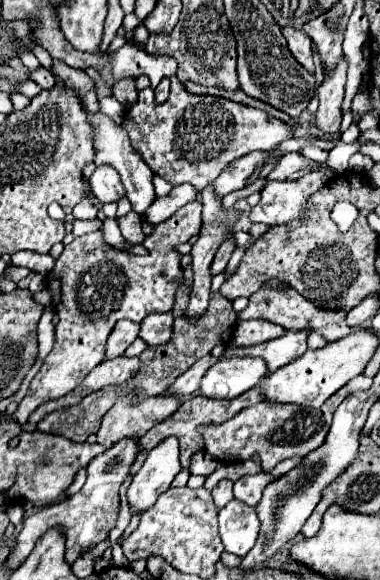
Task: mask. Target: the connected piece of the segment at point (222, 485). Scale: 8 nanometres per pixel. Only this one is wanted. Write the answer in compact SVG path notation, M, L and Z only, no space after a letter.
M220 480L216 484L216 488L212 490L212 496L214 496L214 504L218 508L224 508L234 498L234 494L232 494L232 480Z

